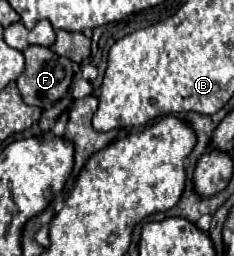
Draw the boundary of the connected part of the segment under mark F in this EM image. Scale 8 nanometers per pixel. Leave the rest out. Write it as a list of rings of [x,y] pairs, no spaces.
[[[28,46],[24,58],[26,70],[16,84],[26,104],[44,110],[66,96],[74,78],[74,66],[68,58],[56,56],[46,46]]]

